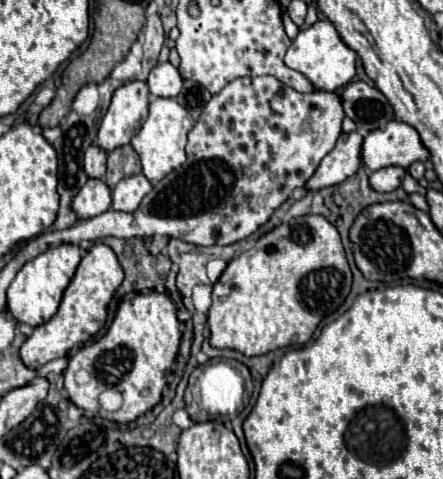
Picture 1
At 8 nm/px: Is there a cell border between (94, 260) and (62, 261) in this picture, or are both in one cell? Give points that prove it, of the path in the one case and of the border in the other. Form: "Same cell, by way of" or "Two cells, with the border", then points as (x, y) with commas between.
Two cells, with the border (34, 328), (46, 324), (58, 311), (60, 302), (62, 302), (64, 297), (64, 292), (70, 285), (72, 278), (74, 278), (84, 252)

